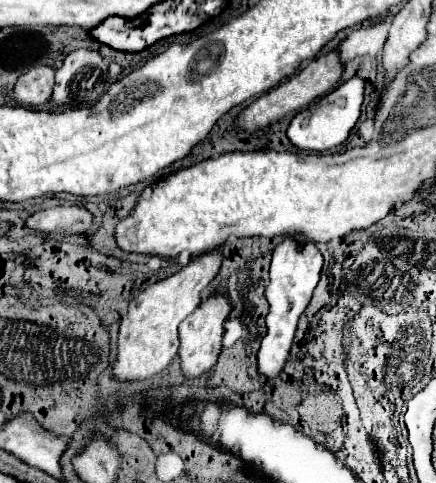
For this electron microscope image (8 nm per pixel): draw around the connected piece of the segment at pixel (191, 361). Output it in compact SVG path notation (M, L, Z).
M214 295L214 297L206 297L200 307L188 315L188 319L184 319L184 323L180 325L180 351L178 351L178 357L180 357L180 369L182 369L182 375L186 379L196 379L196 377L202 377L204 373L208 373L216 361L218 361L218 355L222 351L222 335L224 335L224 319L228 317L230 313L230 303L226 297L222 295Z

